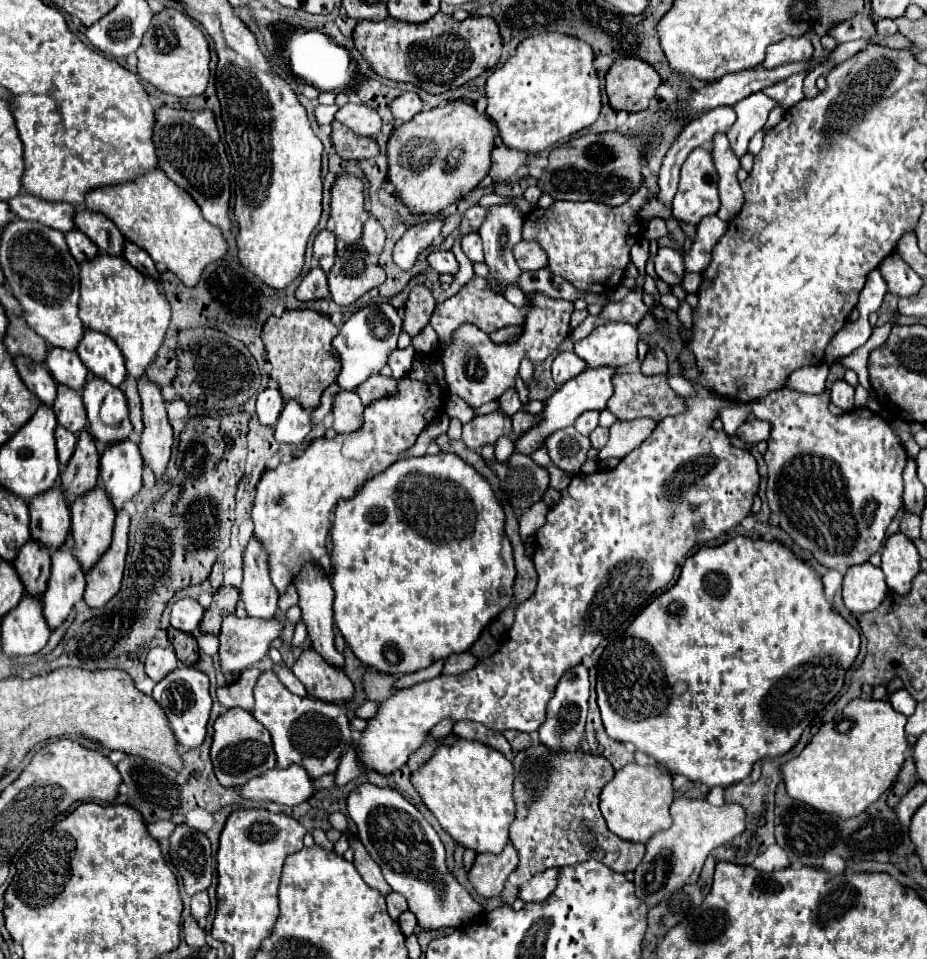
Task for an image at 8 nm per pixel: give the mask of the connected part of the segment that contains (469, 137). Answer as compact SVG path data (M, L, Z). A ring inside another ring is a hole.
M451 99L443 107L417 113L411 121L399 125L387 143L389 181L395 185L395 195L415 213L437 215L453 201L473 191L479 185L479 181L487 177L491 167L491 151L495 149L495 139L495 121L491 121L487 113L479 113L473 103L467 103L463 99Z

